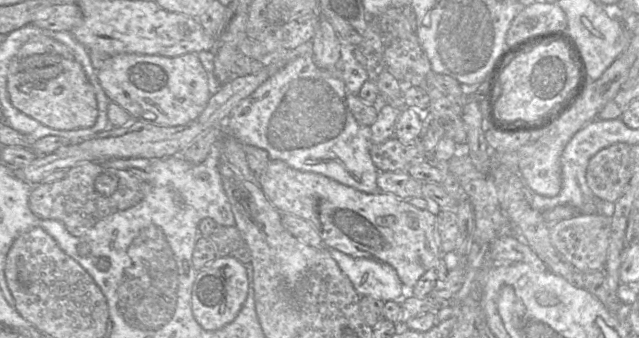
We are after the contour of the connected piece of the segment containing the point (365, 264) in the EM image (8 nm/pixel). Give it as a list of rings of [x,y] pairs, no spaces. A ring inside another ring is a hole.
[[[336,249],[329,251],[361,297],[370,296],[384,302],[400,303],[403,300],[402,282],[391,265],[368,258],[354,258]]]

